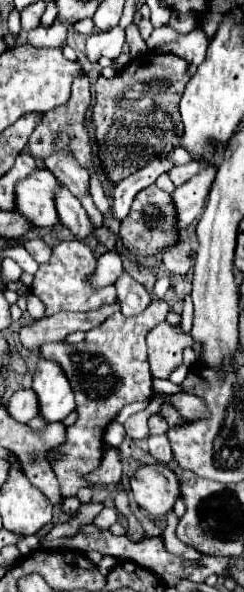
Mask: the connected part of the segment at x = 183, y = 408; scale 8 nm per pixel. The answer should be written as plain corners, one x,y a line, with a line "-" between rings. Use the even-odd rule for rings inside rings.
180,393
180,395
168,395
166,401
170,401
184,419
194,421
194,419
208,419
208,407
204,405
204,401
196,395
188,395
188,393

